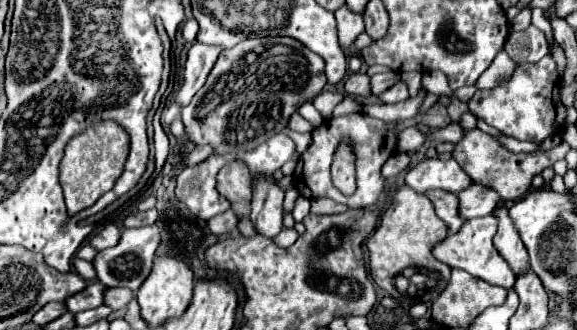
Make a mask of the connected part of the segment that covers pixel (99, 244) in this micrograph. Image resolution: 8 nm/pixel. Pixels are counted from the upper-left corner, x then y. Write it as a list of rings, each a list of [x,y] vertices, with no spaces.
[[[109,222],[105,224],[99,232],[95,232],[91,238],[89,238],[89,244],[95,248],[95,250],[105,250],[105,248],[111,248],[115,246],[115,242],[119,242],[119,228]]]

